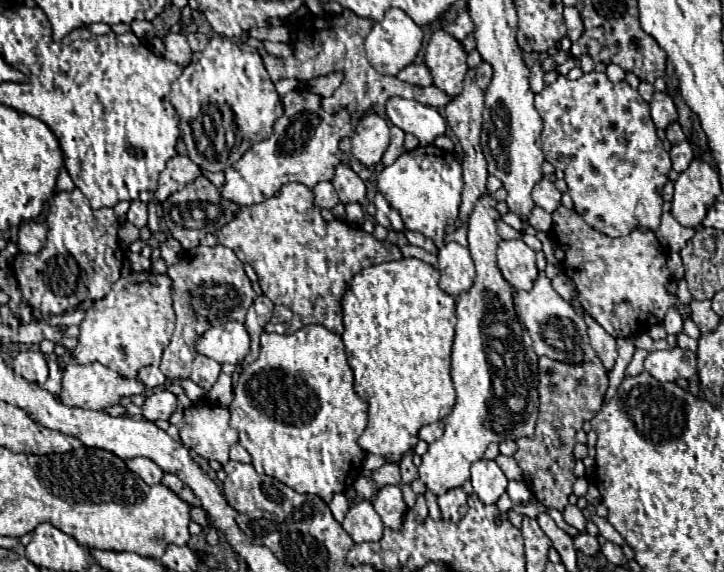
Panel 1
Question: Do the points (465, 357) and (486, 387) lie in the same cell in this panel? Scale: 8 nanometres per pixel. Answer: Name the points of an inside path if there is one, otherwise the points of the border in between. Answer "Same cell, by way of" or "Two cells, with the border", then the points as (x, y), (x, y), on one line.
Same cell, by way of (481, 369)

